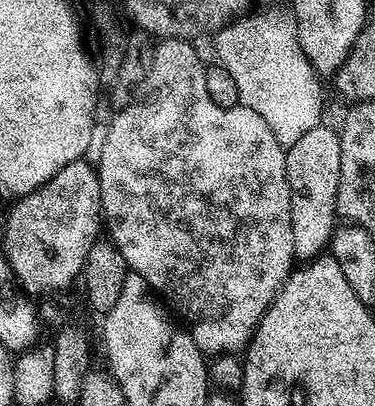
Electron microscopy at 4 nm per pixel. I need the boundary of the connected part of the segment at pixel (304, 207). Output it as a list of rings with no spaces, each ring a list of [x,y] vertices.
[[[322,123],[295,139],[287,146],[287,183],[291,187],[291,229],[293,231],[293,256],[312,259],[326,252],[333,237],[337,215],[337,188],[339,187],[339,159],[341,135],[336,128],[328,129]]]

